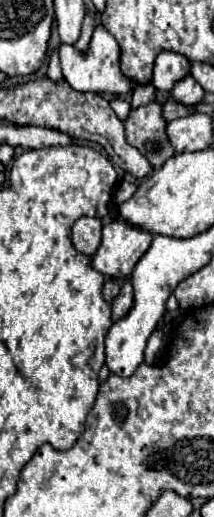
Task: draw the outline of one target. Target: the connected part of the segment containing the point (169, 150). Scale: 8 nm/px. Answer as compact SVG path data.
M152 102L130 110L126 118L126 140L140 152L154 152L154 166L156 170L174 156L174 148L166 136L166 120L162 116L162 104Z

